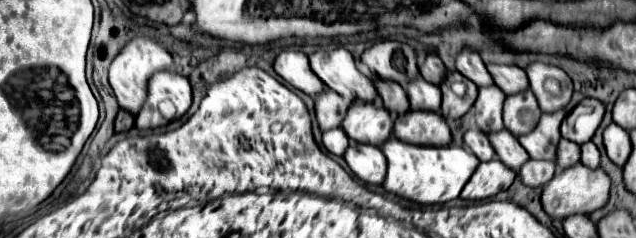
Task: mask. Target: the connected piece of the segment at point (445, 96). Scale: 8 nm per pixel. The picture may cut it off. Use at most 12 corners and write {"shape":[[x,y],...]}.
{"shape":[[450,81],[442,89],[442,115],[460,119],[474,105],[476,87],[464,97],[452,93]]}

